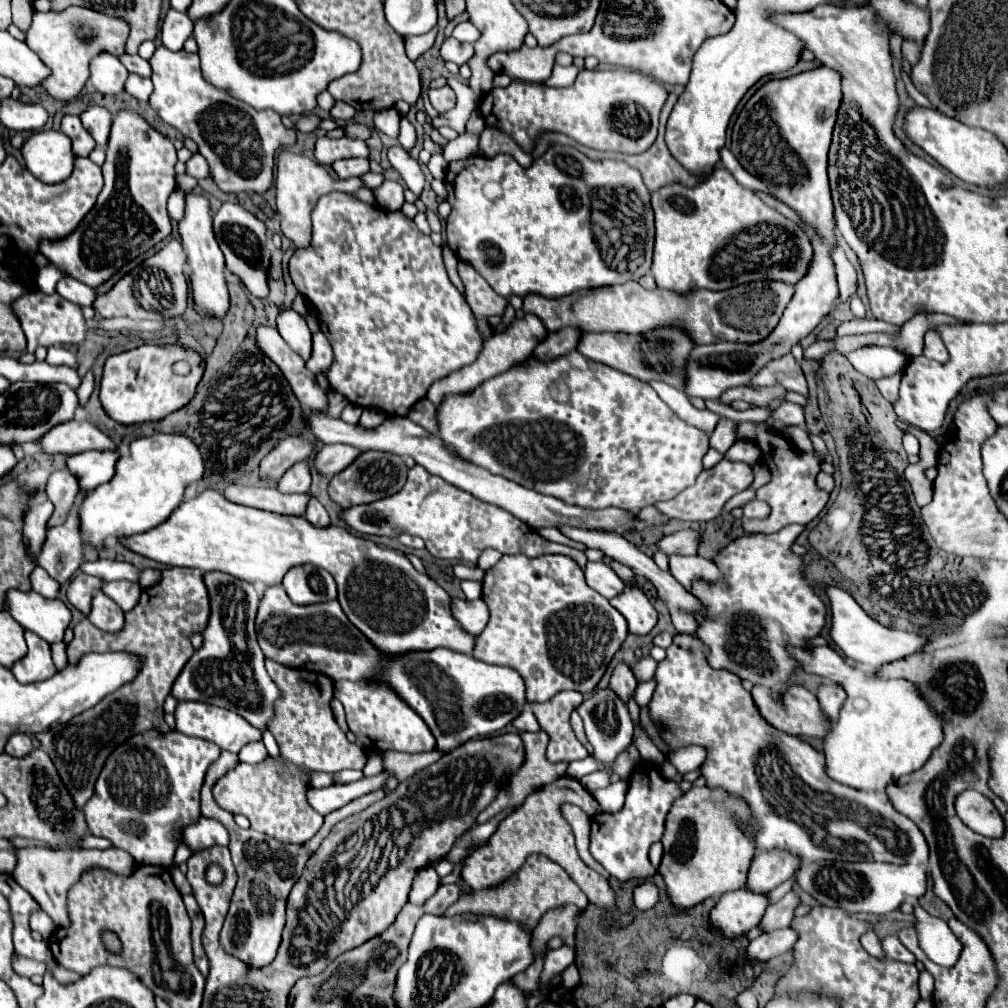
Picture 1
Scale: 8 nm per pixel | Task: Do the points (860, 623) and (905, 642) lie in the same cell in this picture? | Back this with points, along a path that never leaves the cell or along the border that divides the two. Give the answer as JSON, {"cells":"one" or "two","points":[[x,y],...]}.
{"cells":"one","points":[[883,643]]}

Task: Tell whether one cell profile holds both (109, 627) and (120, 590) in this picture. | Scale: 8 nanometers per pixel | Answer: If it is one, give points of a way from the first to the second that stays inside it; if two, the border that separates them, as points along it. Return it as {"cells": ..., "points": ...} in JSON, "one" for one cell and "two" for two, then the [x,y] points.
{"cells":"two","points":[[101,590],[104,592],[104,595],[112,599],[125,612]]}

